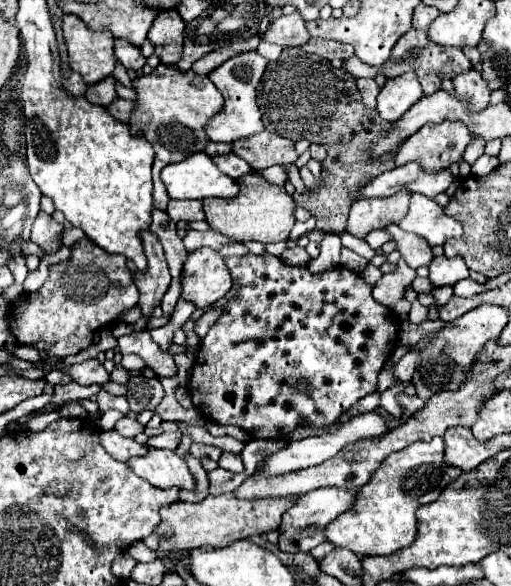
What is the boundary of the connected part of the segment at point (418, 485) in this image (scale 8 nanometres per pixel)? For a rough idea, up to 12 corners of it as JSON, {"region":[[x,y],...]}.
{"region":[[444,439],[390,453],[326,539],[390,555],[462,475]]}

